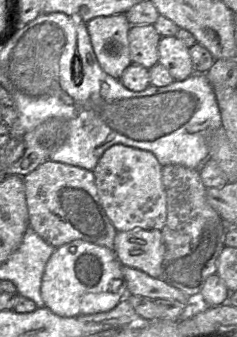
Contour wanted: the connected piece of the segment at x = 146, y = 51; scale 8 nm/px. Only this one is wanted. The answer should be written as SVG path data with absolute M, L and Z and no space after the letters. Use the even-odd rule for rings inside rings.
M154 24L132 25L128 33L132 63L147 69L158 64L161 38Z

